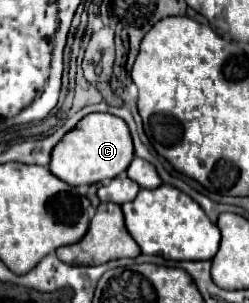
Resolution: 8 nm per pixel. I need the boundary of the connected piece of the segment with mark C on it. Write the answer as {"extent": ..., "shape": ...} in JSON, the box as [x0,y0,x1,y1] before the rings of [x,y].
{"extent":[51,113,133,185],"shape":[[[91,113],[55,145],[51,153],[51,171],[69,185],[93,185],[123,173],[133,157],[133,141],[125,121],[109,113]]]}

